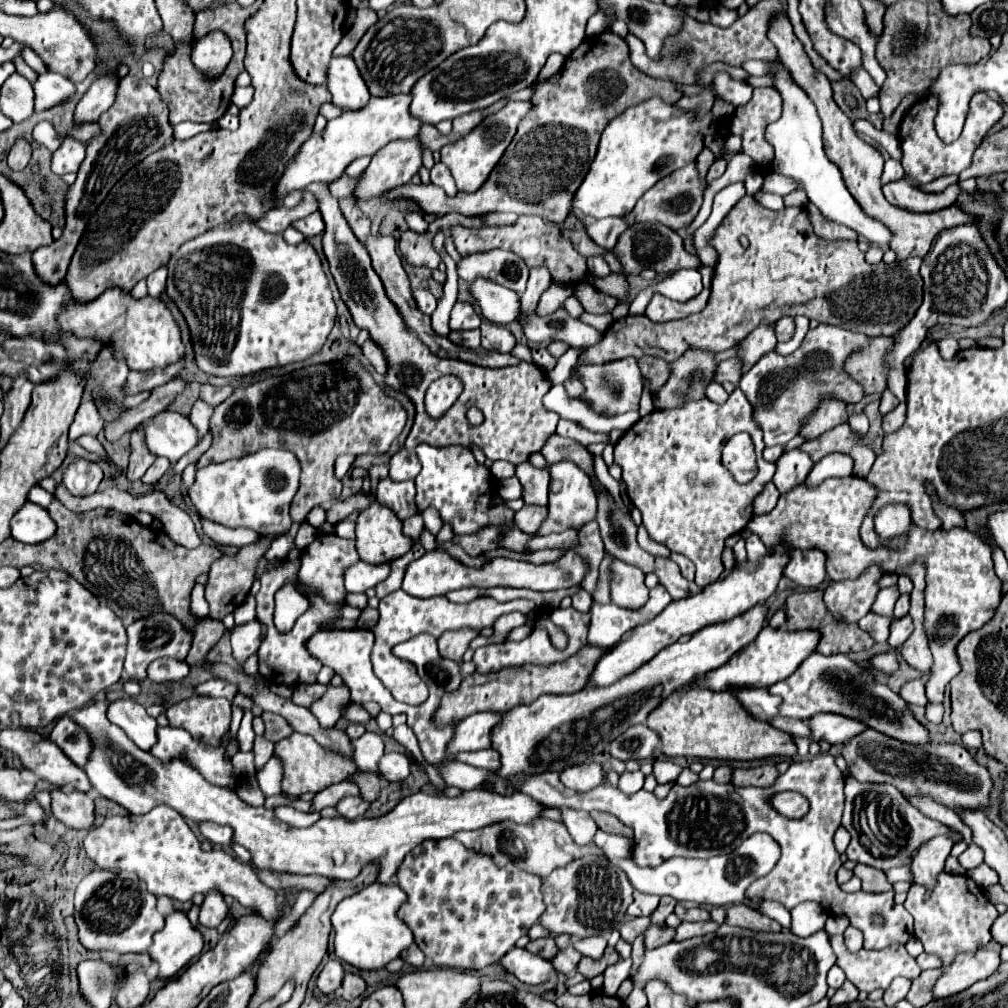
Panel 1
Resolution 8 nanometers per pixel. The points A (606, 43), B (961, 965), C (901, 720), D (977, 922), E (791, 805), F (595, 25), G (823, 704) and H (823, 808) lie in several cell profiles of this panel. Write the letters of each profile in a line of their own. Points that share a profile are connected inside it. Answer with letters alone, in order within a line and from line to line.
A
B
C G
D
E
F
H

